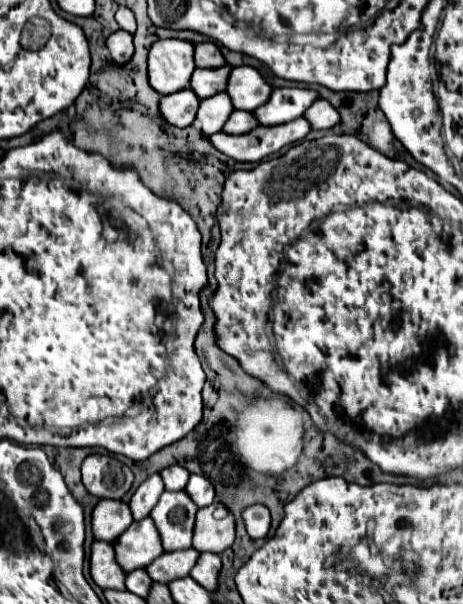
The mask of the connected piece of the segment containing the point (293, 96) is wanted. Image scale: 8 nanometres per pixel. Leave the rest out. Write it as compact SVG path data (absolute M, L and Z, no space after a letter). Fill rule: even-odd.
M276 88L266 104L256 108L252 116L258 120L260 126L276 126L290 120L300 118L310 104L316 100L314 90L304 88Z

